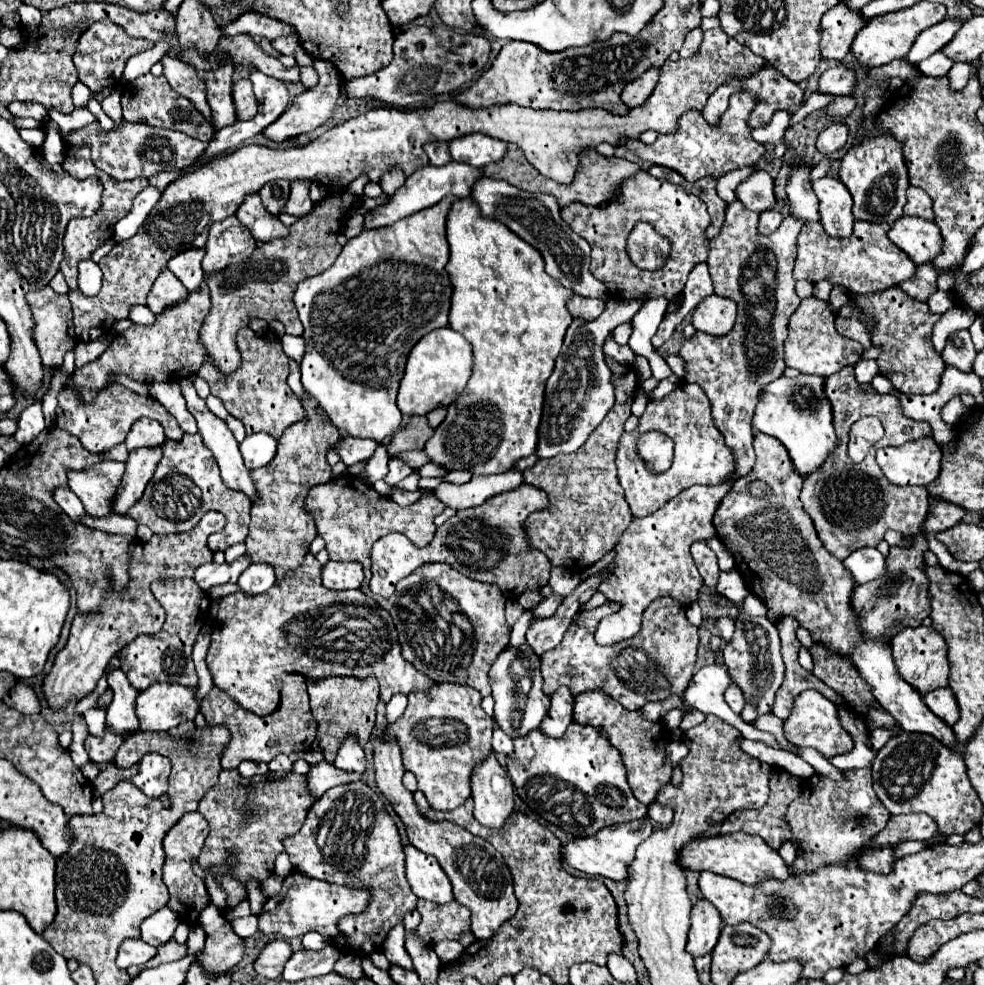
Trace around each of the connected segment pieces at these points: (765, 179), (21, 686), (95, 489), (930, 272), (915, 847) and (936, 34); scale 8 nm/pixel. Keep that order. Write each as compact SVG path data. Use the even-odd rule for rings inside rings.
M763 169L751 173L745 181L741 181L739 187L735 189L735 195L747 209L757 213L763 213L775 205L773 179Z
M21 681L11 689L11 693L5 697L5 701L9 707L17 709L23 715L33 715L33 713L39 713L39 709L41 709L41 703L39 703L35 691Z
M101 461L97 465L89 465L81 471L67 471L69 489L81 499L85 513L91 517L109 515L111 497L115 497L115 489L123 477L125 463L119 461Z
M923 263L917 267L915 275L909 281L903 281L899 287L903 291L907 291L911 297L915 297L919 301L927 301L929 295L933 295L937 291L939 275L941 275L941 271L933 263Z
M906 841L896 847L894 857L896 859L902 858L906 855L917 853L929 846L928 843L923 841Z
M941 21L939 25L923 31L923 33L917 37L915 45L911 47L911 51L907 53L905 59L915 65L915 63L927 59L929 55L941 51L941 49L953 39L953 35L957 33L959 27L961 27L961 23L955 25L955 21Z

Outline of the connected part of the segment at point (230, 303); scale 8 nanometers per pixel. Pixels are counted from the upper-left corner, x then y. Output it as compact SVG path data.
M331 189L331 193L323 201L319 201L307 217L291 225L291 233L285 239L267 241L263 247L257 247L253 255L243 263L229 265L219 273L205 273L205 283L211 291L211 311L201 327L201 341L203 345L207 345L207 355L215 357L215 363L223 373L231 373L231 369L239 367L235 337L241 327L247 327L249 317L278 320L289 335L303 333L293 295L303 279L315 277L329 269L341 253L337 235L341 233L347 217L339 209L343 193L345 189Z

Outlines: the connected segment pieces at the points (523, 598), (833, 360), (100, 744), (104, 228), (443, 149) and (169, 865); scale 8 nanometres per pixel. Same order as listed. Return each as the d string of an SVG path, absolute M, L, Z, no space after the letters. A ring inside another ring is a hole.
M525 589L521 595L519 595L519 603L523 605L523 609L531 609L535 607L539 601L541 601L541 589Z
M809 297L803 299L799 309L791 315L789 335L785 339L785 363L795 367L801 373L815 373L829 377L841 371L845 365L855 365L861 359L863 347L847 337L835 333L835 313L829 311L829 305L821 299Z
M105 729L105 735L101 739L95 739L91 735L85 739L85 751L89 755L89 761L107 763L109 759L113 759L121 743L123 743L123 737L113 735L109 729Z
M131 181L131 187L105 187L105 191L103 191L103 207L93 217L85 217L85 219L75 217L75 219L69 221L65 237L63 237L65 253L63 253L63 261L61 261L61 273L65 275L65 281L67 281L67 285L71 289L77 289L77 263L83 261L83 259L89 259L91 253L97 247L105 245L113 237L115 223L129 213L133 199L143 189L145 189L145 181Z
M427 143L425 153L433 165L447 165L451 161L447 143Z
M199 811L193 813L185 813L163 837L163 849L165 849L165 867L163 867L163 881L169 889L169 903L171 909L175 909L175 913L179 913L181 921L195 927L199 913L203 911L203 905L209 905L209 893L205 891L205 885L201 883L201 879L191 871L191 861L193 857L197 857L203 849L203 841L207 837L209 829L207 829L207 821Z

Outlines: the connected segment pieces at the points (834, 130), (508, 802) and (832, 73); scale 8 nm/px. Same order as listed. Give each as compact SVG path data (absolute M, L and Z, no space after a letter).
M833 123L823 133L819 133L817 151L827 157L827 155L843 149L845 143L847 143L847 127L841 125L841 123Z
M491 751L471 773L475 819L485 827L501 827L513 811L513 783Z
M847 65L827 69L819 79L819 91L831 95L853 95L857 89L857 75Z

